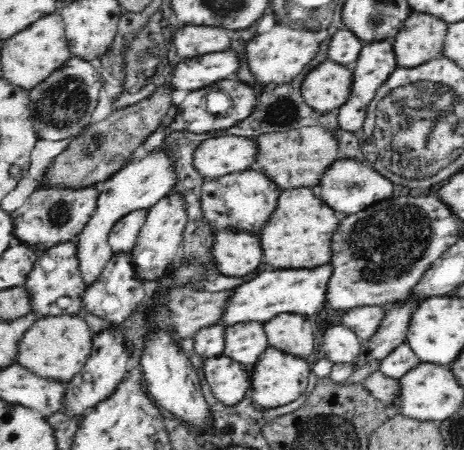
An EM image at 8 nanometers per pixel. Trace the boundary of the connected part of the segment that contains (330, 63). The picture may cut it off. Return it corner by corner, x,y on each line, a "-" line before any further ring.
329,58
315,66
302,82
302,97
314,110
328,113
348,102
354,71

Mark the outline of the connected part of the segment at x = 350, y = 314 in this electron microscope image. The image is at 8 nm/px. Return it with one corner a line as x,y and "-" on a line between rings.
358,306
340,316
340,324
352,328
358,337
368,342
378,332
386,313
386,306

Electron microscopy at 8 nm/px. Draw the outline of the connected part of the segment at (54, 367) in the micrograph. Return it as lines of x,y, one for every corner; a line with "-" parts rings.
78,314
42,316
24,334
18,346
16,362
26,365
32,372
44,378
67,383
78,376
90,358
93,337
89,323

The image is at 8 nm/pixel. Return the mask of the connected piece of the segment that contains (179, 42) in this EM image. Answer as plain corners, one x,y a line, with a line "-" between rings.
180,25
174,35
174,46
181,60
223,51
230,44
227,30
214,26

